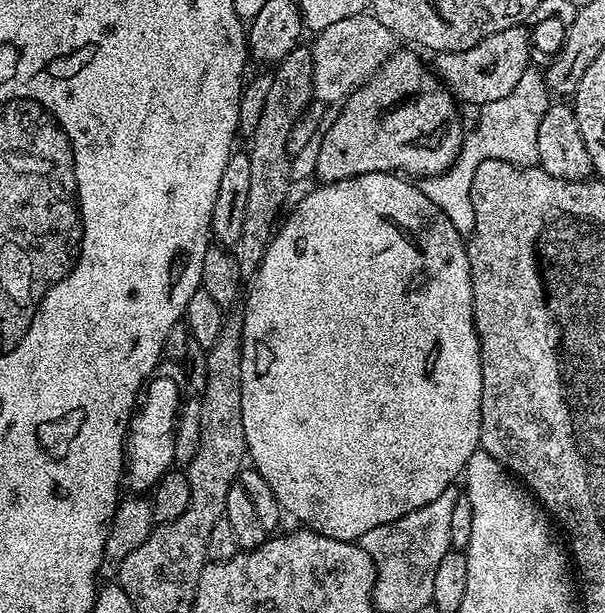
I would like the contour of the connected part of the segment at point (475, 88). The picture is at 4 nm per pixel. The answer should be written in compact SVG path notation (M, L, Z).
M517 26L498 30L498 34L490 34L490 38L482 38L482 42L478 42L478 46L470 46L470 50L439 53L435 57L434 71L445 86L452 90L457 101L464 103L465 100L468 104L479 106L506 98L506 94L518 86L522 74L526 74L532 55L529 29Z

